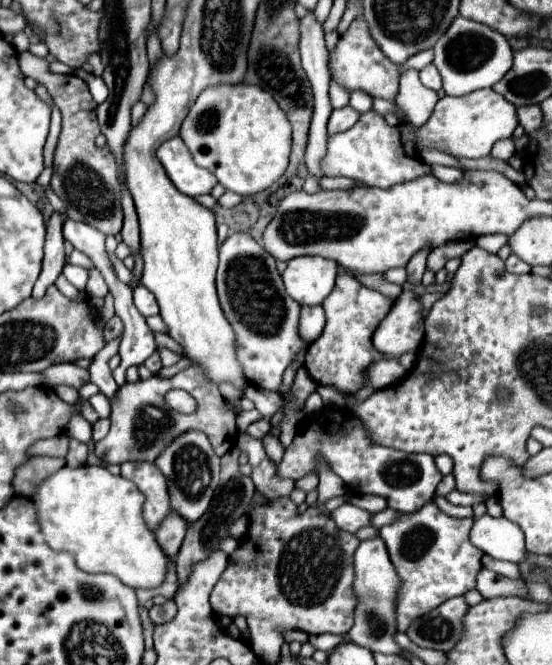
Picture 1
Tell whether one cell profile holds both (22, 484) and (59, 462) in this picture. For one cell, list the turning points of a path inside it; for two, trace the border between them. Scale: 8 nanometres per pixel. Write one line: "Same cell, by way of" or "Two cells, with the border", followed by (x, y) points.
Same cell, by way of (40, 471)

